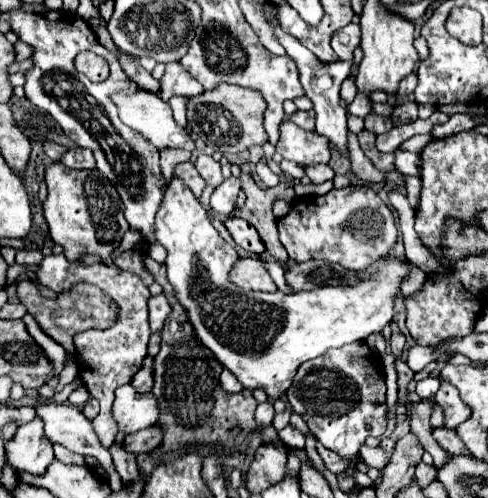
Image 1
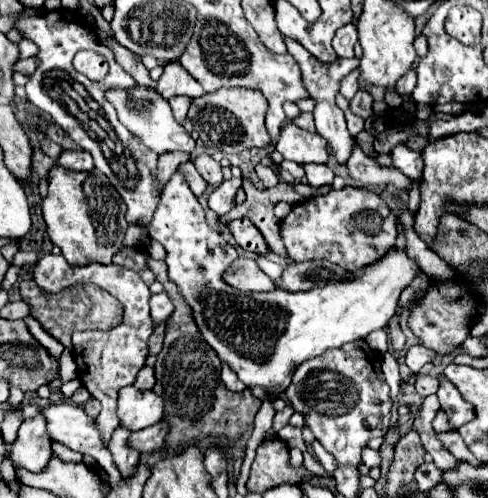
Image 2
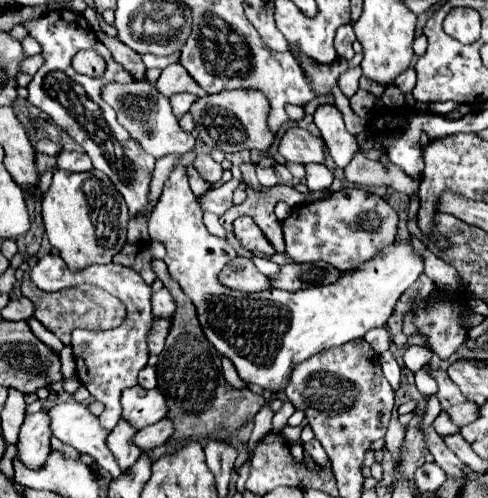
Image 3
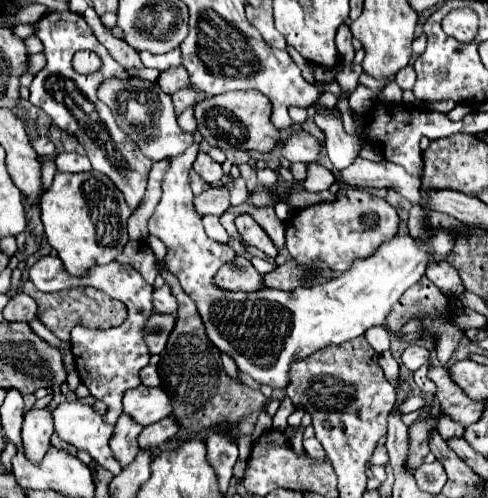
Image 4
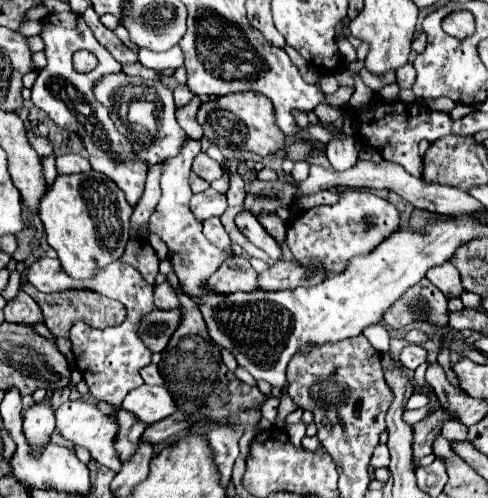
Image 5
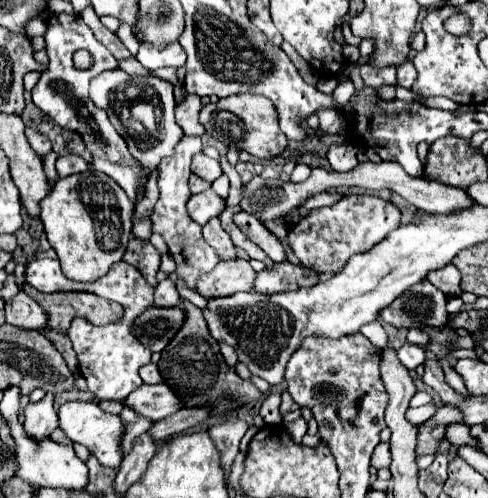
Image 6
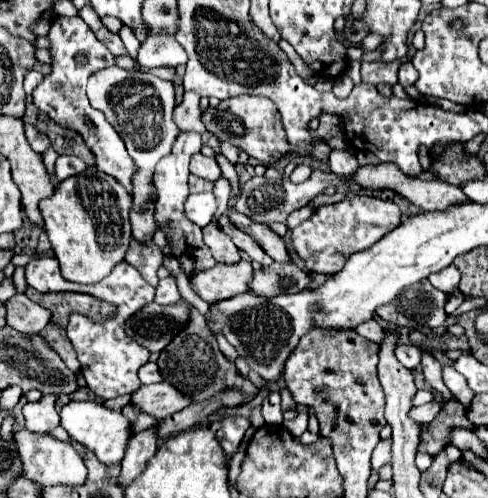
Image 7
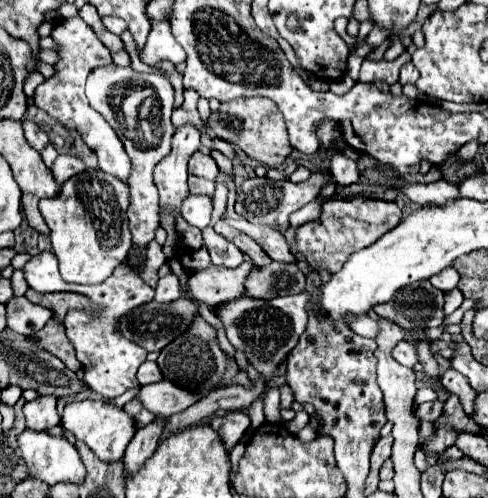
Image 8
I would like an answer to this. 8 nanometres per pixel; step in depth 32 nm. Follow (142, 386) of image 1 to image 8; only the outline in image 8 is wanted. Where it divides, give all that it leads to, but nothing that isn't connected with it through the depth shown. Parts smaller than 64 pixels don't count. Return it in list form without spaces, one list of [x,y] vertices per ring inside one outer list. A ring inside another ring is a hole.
[[[144,362],[140,368],[138,368],[138,374],[136,374],[140,386],[144,384],[152,384],[152,382],[160,382],[162,380],[162,372],[158,368],[156,362]]]

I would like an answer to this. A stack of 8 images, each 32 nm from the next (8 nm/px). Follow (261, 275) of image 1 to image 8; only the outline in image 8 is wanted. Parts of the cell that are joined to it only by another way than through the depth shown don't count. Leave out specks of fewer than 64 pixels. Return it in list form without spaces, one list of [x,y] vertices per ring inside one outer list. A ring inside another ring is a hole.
[[[242,262],[238,268],[204,268],[188,276],[188,294],[196,302],[218,306],[230,302],[244,292],[244,280],[252,268],[252,262]]]

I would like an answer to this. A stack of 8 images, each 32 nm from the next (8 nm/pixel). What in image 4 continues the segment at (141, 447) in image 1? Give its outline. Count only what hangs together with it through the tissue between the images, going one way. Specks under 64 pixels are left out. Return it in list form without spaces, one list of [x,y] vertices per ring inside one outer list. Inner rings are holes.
[[[168,416],[168,418],[164,418],[164,420],[156,422],[156,424],[146,426],[146,428],[142,430],[142,434],[138,436],[138,444],[140,444],[142,448],[154,448],[154,446],[158,446],[158,444],[162,444],[162,442],[174,438],[176,432],[178,432],[178,428],[180,428],[180,426],[176,426],[176,430],[174,430],[174,422],[176,422],[176,420],[174,420],[172,416]]]

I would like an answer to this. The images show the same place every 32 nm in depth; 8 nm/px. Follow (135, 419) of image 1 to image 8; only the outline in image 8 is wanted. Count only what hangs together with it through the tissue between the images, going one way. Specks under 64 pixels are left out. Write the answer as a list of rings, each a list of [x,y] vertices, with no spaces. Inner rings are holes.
[[[170,380],[142,386],[136,398],[154,416],[172,416],[200,400],[200,396],[196,396],[196,392],[184,392],[184,388],[176,388],[176,384],[172,384]]]

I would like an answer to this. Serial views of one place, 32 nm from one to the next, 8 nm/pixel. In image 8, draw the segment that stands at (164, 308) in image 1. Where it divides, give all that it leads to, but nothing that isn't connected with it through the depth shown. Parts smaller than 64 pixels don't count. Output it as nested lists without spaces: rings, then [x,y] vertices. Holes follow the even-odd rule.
[[[170,272],[170,274],[166,274],[164,278],[158,280],[154,300],[158,300],[158,302],[170,302],[170,300],[180,298],[180,294],[182,294],[180,292],[180,280],[178,280],[178,276],[174,272]]]

